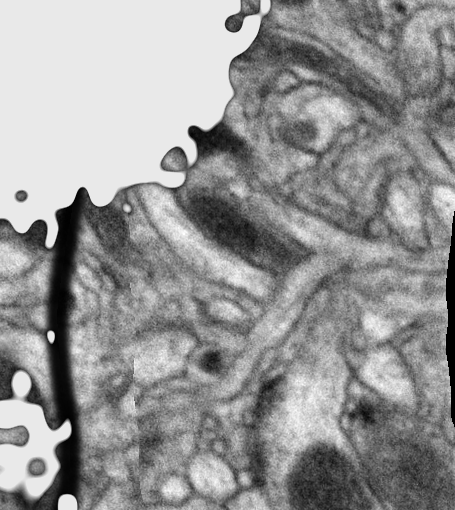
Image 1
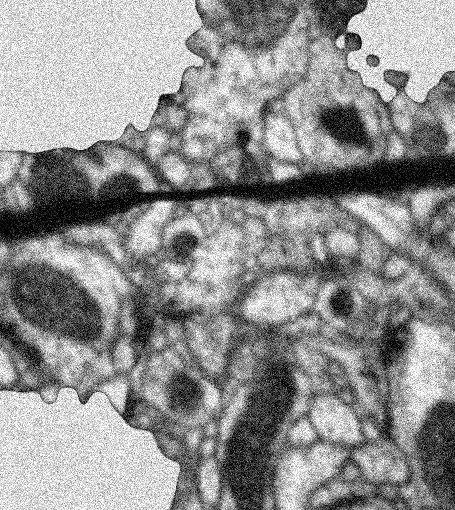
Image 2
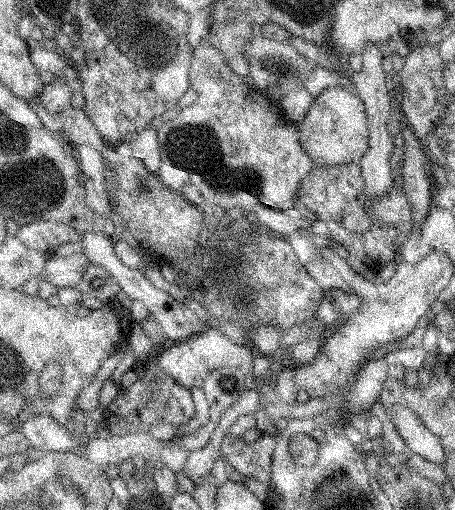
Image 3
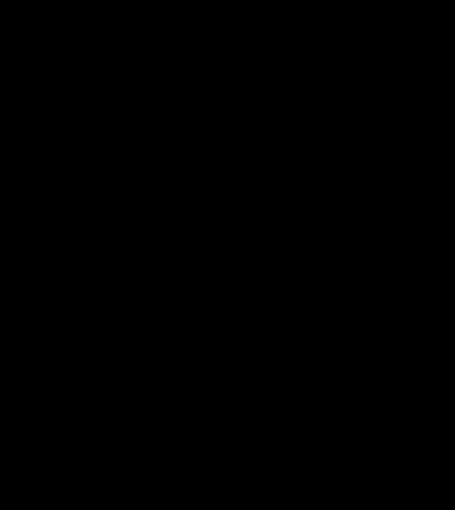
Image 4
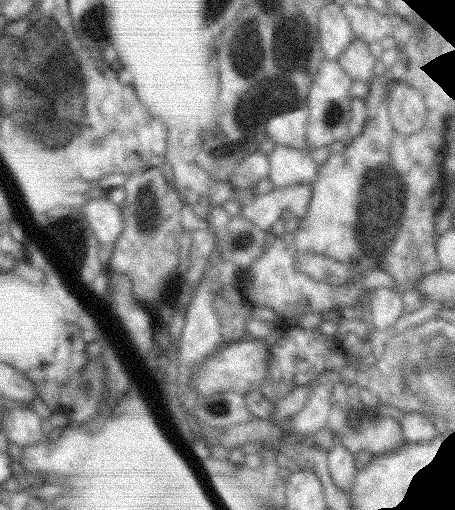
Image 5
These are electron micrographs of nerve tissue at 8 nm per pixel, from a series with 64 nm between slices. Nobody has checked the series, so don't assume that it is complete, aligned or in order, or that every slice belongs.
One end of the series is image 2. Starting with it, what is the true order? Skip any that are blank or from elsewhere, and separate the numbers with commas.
2, 1, 5, 3

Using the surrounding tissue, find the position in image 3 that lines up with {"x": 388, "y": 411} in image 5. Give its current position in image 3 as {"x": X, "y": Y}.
{"x": 116, "y": 503}

